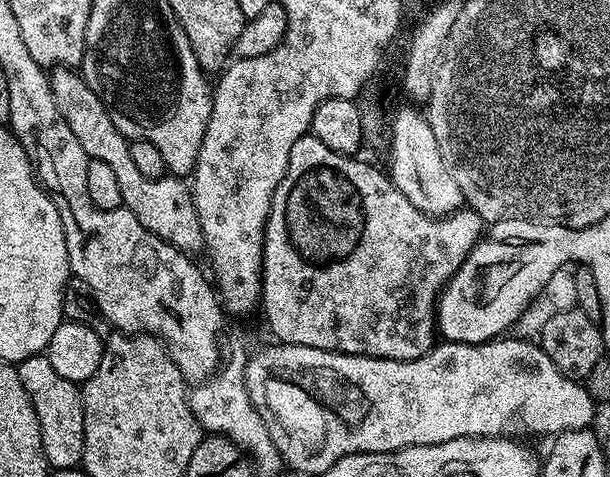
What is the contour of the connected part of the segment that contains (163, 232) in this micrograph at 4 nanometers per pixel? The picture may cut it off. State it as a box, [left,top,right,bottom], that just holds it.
[49,67,202,255]

